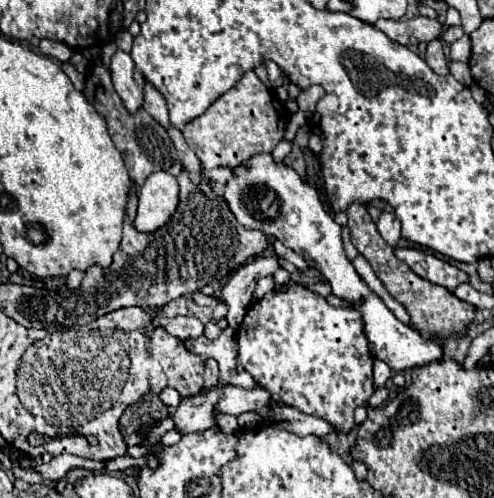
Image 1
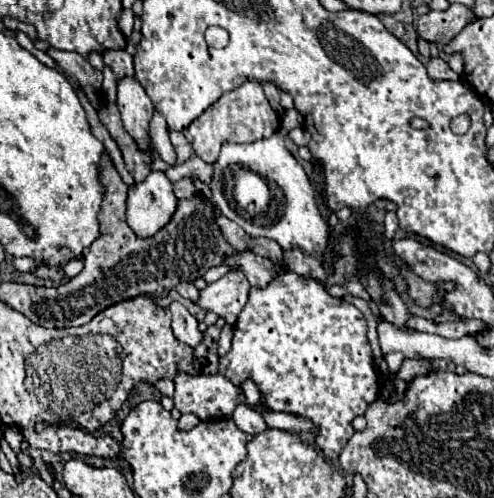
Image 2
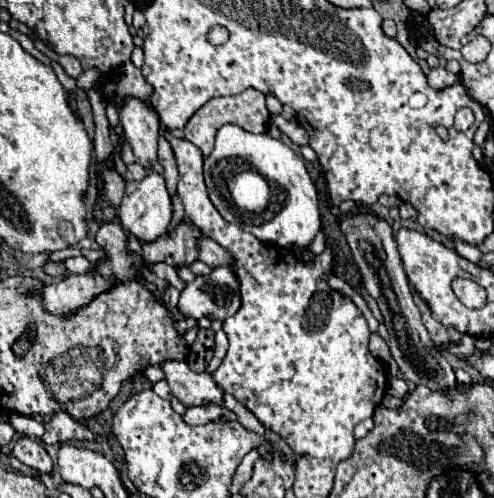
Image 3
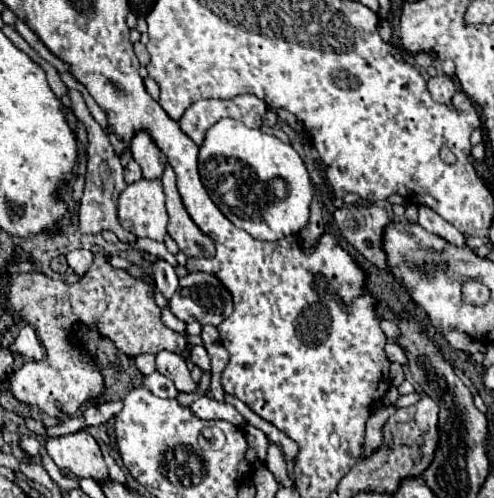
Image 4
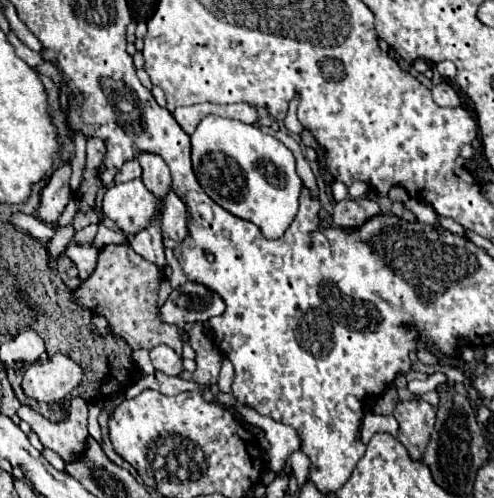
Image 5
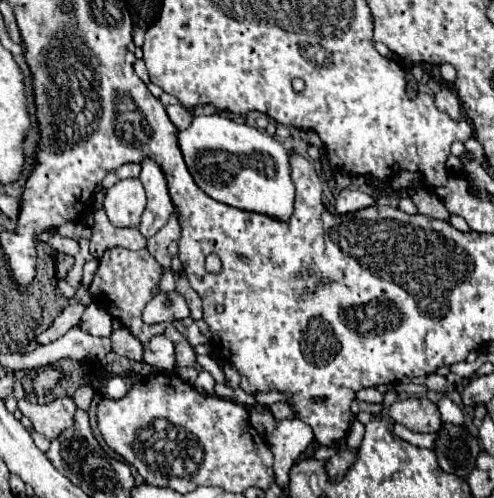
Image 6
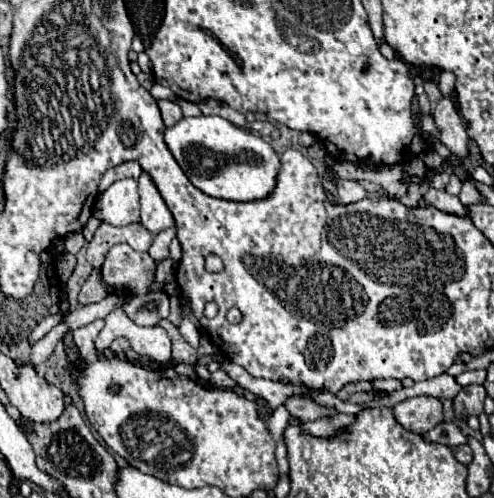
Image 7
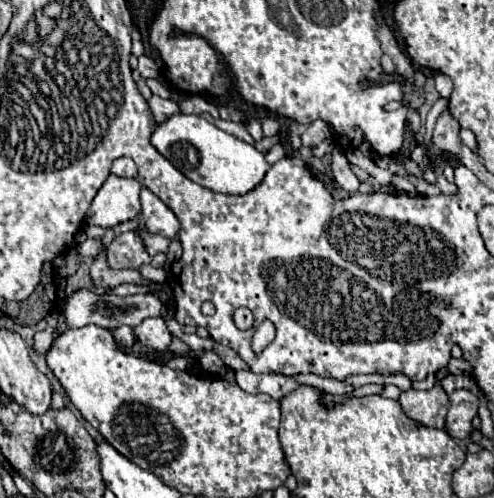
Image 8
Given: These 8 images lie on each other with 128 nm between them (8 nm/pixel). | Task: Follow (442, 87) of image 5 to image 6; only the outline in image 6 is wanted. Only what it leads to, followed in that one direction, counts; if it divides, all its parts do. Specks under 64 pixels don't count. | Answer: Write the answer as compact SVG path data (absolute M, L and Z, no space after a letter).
M442 88L438 94L436 94L436 106L446 112L452 120L462 120L464 114L462 114L462 108L460 108L460 100L458 96L450 90L450 88Z

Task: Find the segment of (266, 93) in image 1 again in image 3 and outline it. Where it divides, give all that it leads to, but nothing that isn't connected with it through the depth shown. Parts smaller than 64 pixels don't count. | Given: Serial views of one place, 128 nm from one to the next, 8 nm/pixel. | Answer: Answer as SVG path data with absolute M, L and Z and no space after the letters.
M248 88L236 96L226 96L226 98L212 98L208 100L186 124L184 128L184 138L188 142L192 142L194 146L200 148L202 156L210 156L212 154L212 144L214 144L214 136L218 132L218 128L222 128L224 124L236 124L240 128L244 128L246 132L256 132L256 134L264 134L270 126L270 112L266 110L264 104L264 94Z

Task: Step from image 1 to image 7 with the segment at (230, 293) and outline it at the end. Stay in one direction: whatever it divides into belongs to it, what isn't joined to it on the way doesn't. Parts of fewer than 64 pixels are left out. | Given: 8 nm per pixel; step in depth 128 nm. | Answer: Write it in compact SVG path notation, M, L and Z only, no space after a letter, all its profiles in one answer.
M150 292L146 296L130 296L124 312L138 326L156 326L170 314L170 298L166 292Z

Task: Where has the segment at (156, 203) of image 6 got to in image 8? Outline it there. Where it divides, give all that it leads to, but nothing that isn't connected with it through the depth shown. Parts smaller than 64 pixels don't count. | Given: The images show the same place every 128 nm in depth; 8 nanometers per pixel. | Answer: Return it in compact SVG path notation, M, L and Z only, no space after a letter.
M142 186L140 192L140 204L142 204L142 222L148 232L160 234L166 238L174 238L180 230L180 222L174 216L174 212L146 186Z

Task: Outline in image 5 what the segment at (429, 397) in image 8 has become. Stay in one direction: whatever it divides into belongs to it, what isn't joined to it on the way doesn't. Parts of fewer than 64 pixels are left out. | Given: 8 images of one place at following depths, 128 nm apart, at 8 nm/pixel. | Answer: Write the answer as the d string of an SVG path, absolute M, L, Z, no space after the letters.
M424 400L398 402L394 408L394 418L398 420L398 440L406 446L412 460L422 460L424 448L430 440L430 430L434 426L436 408Z

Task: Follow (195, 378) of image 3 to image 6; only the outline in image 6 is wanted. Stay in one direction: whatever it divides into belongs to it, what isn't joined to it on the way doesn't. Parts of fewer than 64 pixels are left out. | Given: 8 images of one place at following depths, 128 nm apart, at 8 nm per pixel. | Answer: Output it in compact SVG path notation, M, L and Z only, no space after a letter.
M154 336L148 344L144 344L144 362L160 372L174 372L174 344L164 336Z

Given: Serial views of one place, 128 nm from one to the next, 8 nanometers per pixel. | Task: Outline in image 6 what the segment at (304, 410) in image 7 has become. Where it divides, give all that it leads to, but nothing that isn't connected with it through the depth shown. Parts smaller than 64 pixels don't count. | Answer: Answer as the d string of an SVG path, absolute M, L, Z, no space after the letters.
M276 402L276 404L270 404L270 406L264 406L264 408L260 408L260 410L270 410L270 414L274 416L274 418L292 418L294 416L294 412L292 412L292 408L288 406L288 404L284 404L284 402Z

